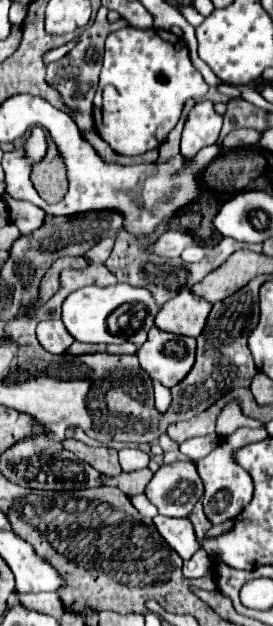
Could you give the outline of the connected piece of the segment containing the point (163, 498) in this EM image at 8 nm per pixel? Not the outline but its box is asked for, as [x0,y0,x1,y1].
[145,462,203,518]

